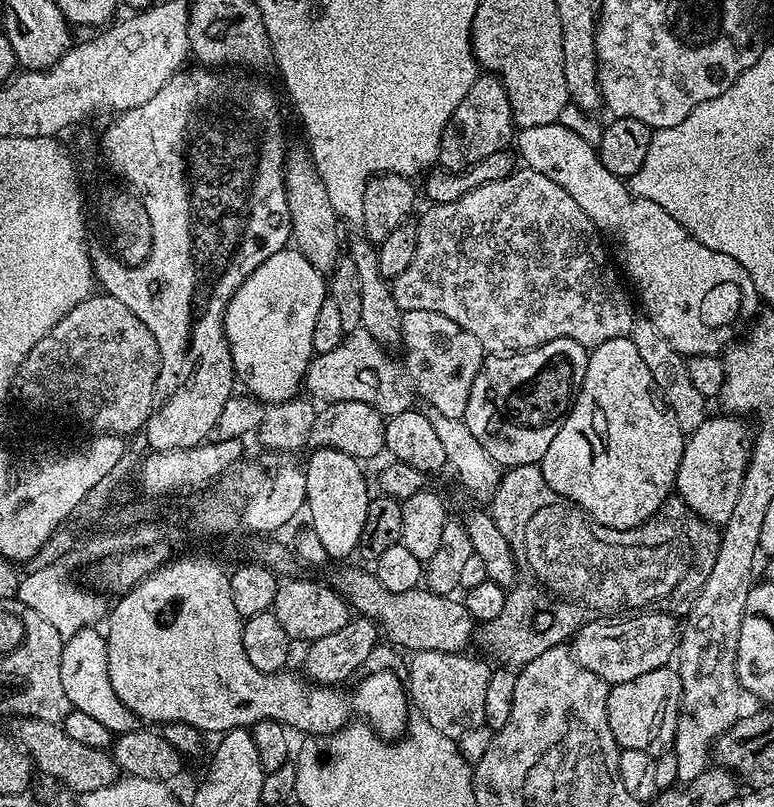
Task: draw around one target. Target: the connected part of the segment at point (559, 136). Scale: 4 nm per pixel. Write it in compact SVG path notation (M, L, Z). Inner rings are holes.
M564 122L519 129L514 148L527 167L546 174L550 182L558 182L582 206L601 237L616 247L615 263L628 271L627 279L630 284L632 279L634 292L636 287L639 307L644 307L643 315L658 326L658 334L674 351L687 358L716 356L727 349L733 339L728 327L739 318L740 311L748 312L758 304L752 276L730 254L718 254L718 250L702 246L658 202L635 196L621 177L602 166L593 141L591 144Z

